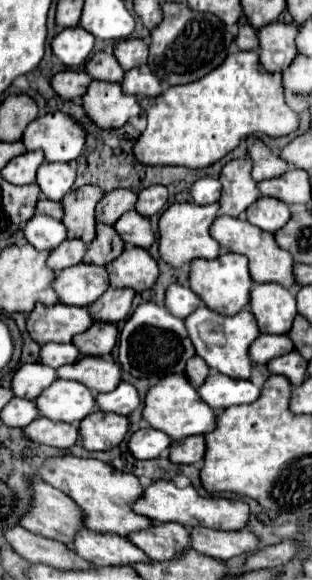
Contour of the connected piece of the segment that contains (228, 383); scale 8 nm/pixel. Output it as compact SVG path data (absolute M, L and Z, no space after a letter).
M212 372L208 376L208 382L198 388L204 402L208 402L212 408L230 408L236 404L250 404L260 398L260 388L256 388L250 380L230 378L220 372Z

